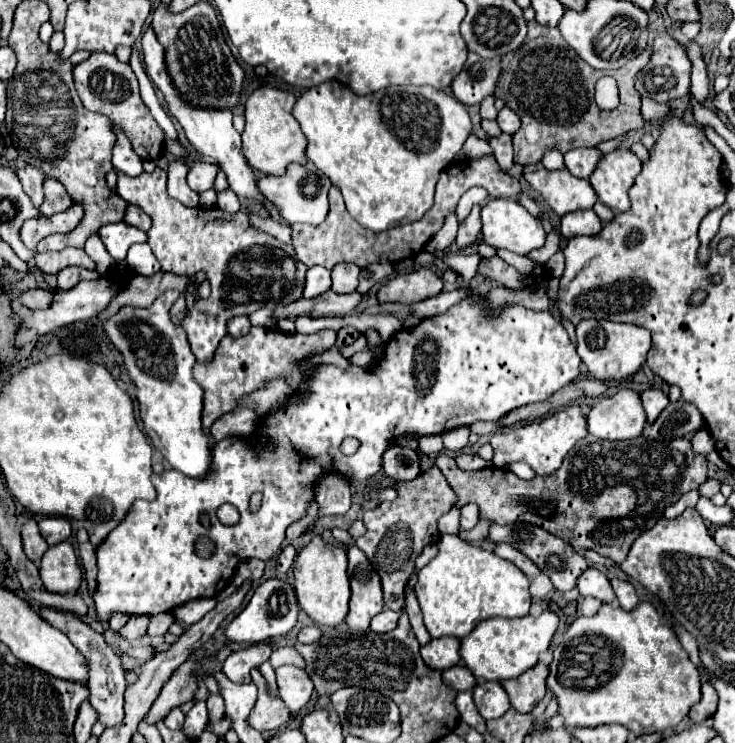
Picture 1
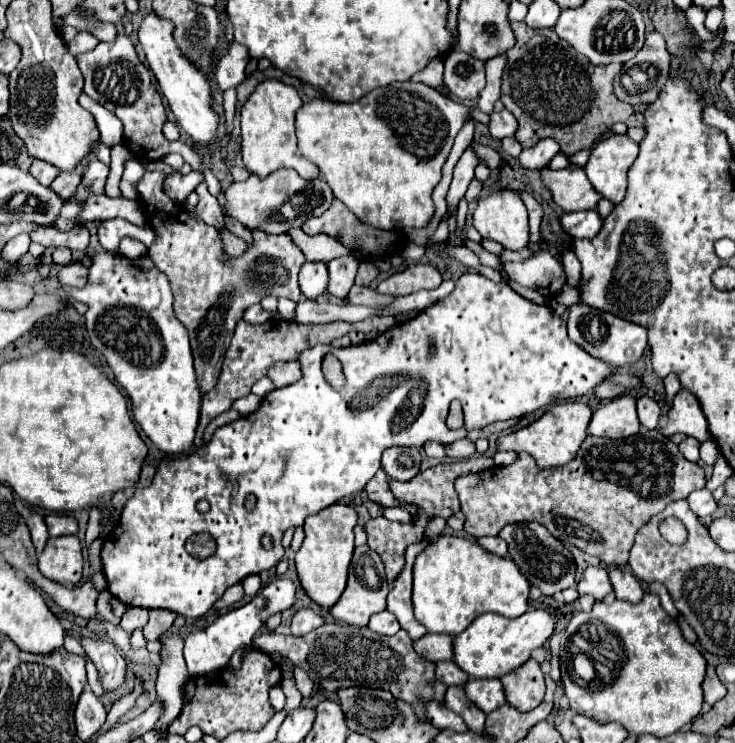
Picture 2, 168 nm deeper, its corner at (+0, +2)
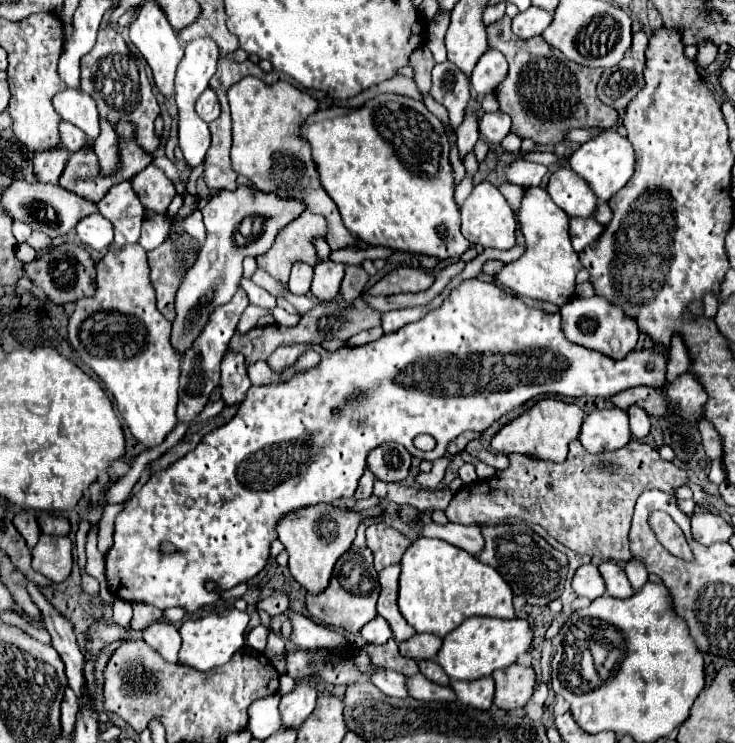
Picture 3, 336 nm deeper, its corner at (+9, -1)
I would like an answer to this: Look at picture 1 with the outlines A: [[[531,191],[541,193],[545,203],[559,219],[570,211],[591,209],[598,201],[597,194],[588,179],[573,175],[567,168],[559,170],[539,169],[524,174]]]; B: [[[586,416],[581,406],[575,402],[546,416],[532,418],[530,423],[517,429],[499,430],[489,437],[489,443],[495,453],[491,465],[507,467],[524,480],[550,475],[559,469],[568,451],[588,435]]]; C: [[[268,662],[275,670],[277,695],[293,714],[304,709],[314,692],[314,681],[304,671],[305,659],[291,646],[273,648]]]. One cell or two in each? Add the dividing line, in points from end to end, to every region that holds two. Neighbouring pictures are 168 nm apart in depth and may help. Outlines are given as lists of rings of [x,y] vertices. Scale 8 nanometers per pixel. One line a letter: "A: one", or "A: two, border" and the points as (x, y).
A: one
B: two, border (507, 467), (514, 461), (522, 460), (530, 466), (536, 475)
C: two, border (274, 669), (283, 664), (293, 664), (303, 670)

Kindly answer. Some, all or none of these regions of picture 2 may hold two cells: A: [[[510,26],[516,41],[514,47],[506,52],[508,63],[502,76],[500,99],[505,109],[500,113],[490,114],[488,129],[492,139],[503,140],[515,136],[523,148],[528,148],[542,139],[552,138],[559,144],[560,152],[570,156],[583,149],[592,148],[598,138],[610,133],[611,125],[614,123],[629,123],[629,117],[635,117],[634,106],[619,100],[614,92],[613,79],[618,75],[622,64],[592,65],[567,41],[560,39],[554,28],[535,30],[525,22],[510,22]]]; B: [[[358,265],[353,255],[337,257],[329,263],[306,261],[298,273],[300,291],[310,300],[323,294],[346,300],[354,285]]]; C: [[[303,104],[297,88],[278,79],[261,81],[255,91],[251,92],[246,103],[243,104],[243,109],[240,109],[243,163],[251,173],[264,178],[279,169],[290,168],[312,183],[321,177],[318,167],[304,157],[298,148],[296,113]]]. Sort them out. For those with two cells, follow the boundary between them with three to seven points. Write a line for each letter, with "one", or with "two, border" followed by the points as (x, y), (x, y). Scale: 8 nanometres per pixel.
A: two, border (505, 109), (516, 118), (517, 128), (514, 132), (515, 135)
B: two, border (326, 263), (328, 273), (326, 293)
C: one

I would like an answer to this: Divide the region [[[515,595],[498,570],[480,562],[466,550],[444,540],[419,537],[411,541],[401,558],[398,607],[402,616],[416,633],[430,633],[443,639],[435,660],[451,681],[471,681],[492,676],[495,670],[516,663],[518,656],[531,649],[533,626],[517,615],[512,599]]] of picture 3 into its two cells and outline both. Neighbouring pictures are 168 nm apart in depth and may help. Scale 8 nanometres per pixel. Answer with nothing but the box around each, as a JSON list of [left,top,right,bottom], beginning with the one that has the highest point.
[[398,536,517,639],[435,615,533,681]]

